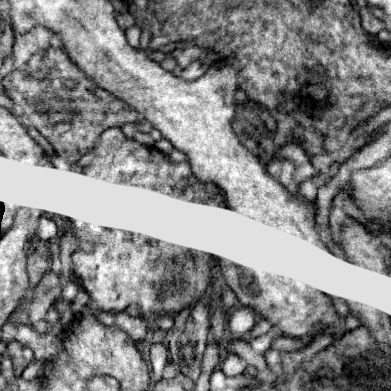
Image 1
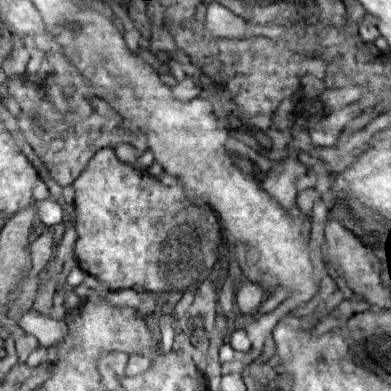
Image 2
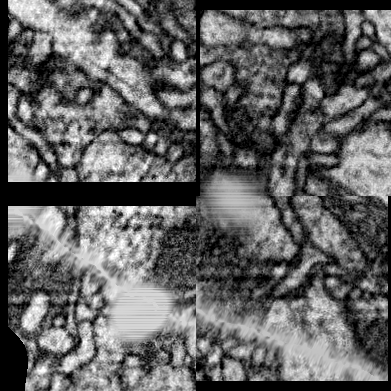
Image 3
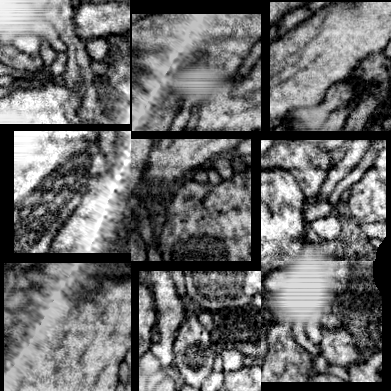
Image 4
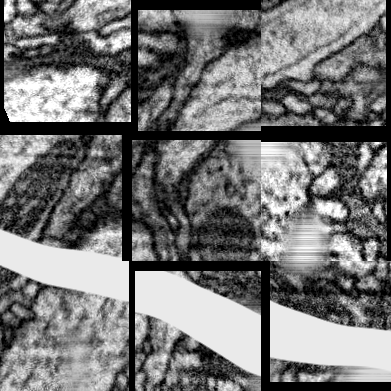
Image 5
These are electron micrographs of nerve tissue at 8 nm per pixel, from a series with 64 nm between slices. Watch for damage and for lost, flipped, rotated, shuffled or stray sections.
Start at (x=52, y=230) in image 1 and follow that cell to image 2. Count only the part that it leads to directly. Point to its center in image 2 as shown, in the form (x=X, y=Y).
(x=50, y=212)

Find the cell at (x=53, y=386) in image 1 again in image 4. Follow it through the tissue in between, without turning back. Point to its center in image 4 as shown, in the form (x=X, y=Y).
(x=286, y=367)

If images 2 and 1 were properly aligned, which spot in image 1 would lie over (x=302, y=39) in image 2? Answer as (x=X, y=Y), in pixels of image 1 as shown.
(x=308, y=20)

